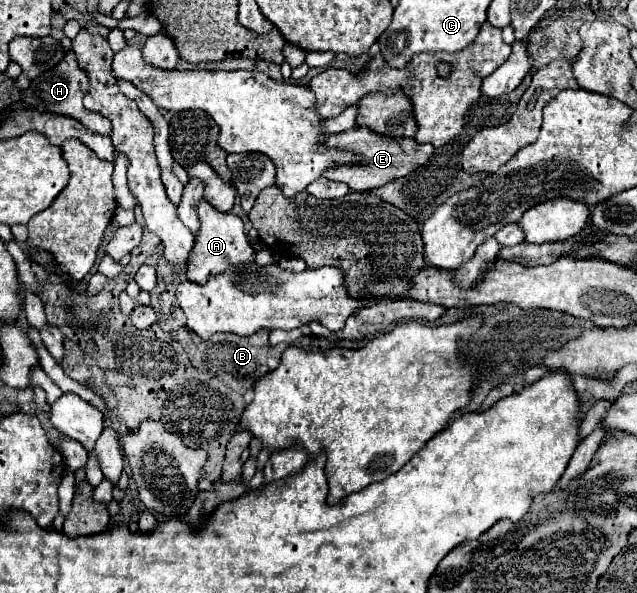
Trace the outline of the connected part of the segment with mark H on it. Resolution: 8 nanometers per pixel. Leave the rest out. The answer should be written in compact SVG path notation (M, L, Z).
M70 50L70 52L66 52L66 58L60 60L52 70L44 72L42 76L38 76L36 80L30 82L30 88L24 92L24 102L32 108L38 108L40 112L54 112L54 114L76 118L78 122L92 128L94 132L110 136L112 134L112 124L102 114L96 114L96 112L84 108L82 100L84 100L86 92L88 92L88 74L86 74L86 70L82 70L78 66L76 56Z

